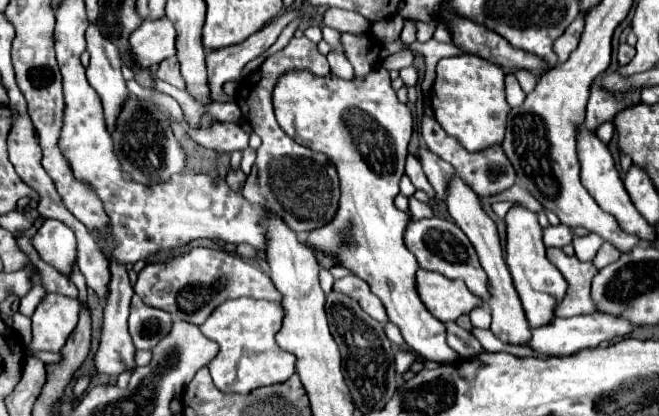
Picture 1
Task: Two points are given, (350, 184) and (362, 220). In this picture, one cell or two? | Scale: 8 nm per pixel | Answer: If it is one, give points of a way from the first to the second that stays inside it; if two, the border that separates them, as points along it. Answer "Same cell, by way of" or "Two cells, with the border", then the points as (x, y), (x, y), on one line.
Same cell, by way of (364, 218)

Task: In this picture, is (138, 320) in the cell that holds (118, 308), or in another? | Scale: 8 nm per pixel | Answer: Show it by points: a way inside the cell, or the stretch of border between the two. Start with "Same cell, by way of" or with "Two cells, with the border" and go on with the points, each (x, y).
Two cells, with the border (135, 294), (132, 298), (130, 306), (128, 330), (131, 334), (131, 337), (133, 338), (133, 343), (136, 347), (136, 350)

